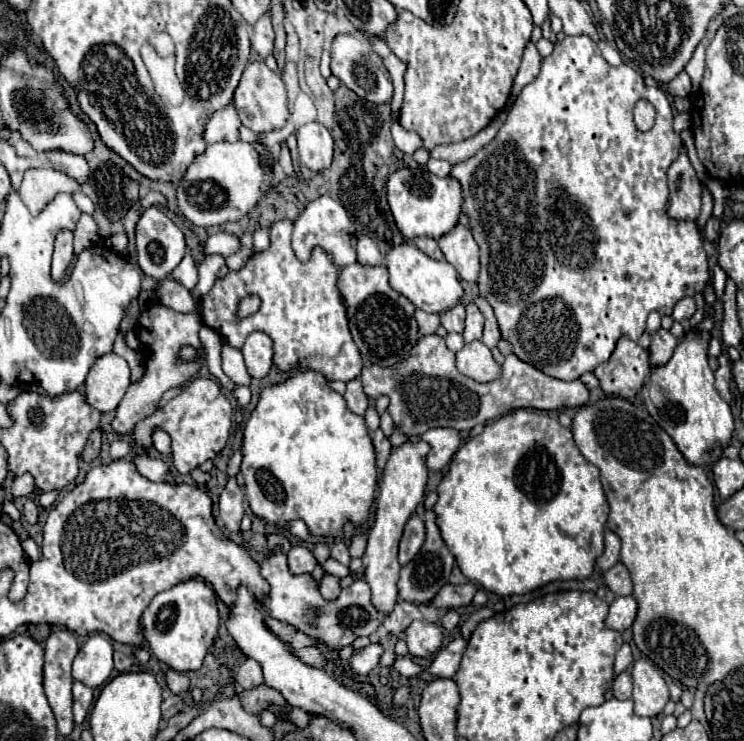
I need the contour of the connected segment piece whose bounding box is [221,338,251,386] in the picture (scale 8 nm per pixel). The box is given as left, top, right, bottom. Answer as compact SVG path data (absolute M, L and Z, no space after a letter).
M221 338L221 357L222 369L237 386L249 386L251 384L251 376L245 368L243 356L239 350L231 348L224 338Z

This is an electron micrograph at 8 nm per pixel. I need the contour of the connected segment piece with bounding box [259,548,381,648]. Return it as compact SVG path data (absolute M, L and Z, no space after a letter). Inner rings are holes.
M279 548L273 554L269 554L269 558L261 562L259 566L261 566L263 578L271 586L271 592L263 602L263 608L269 612L269 616L293 624L297 630L305 632L309 638L325 642L329 648L345 648L355 638L371 636L373 632L377 632L381 624L381 612L373 606L371 590L365 580L357 578L349 588L341 590L337 600L329 602L315 588L311 574L301 574L301 576L289 574L287 556Z

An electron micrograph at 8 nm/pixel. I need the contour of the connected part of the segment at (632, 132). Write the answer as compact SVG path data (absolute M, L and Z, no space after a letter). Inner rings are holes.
M565 36L555 44L551 56L543 58L539 76L523 88L519 98L515 100L511 112L507 114L505 124L497 132L497 136L483 146L475 156L463 160L451 168L451 176L457 178L463 186L463 214L471 220L471 232L475 242L481 248L481 274L479 274L479 294L493 306L501 336L513 344L515 354L535 366L537 370L559 378L559 380L577 380L585 372L593 372L595 366L609 360L615 350L615 342L621 336L631 340L639 340L645 332L645 320L649 312L659 312L661 316L669 316L675 304L681 298L693 298L697 292L705 292L711 274L707 266L707 256L703 250L703 236L695 222L671 222L667 218L667 168L677 160L681 152L681 138L673 130L673 110L667 94L659 88L649 88L643 82L643 76L633 70L629 64L621 64L613 68L603 58L599 46L587 36ZM637 100L649 100L657 110L655 126L649 132L639 132L633 122L633 106Z

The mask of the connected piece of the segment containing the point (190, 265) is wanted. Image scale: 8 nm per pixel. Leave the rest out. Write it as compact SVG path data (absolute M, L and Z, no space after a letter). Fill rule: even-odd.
M185 254L181 264L171 272L171 278L177 280L179 284L183 284L187 290L193 290L197 286L199 274L197 274L197 264L191 254Z

